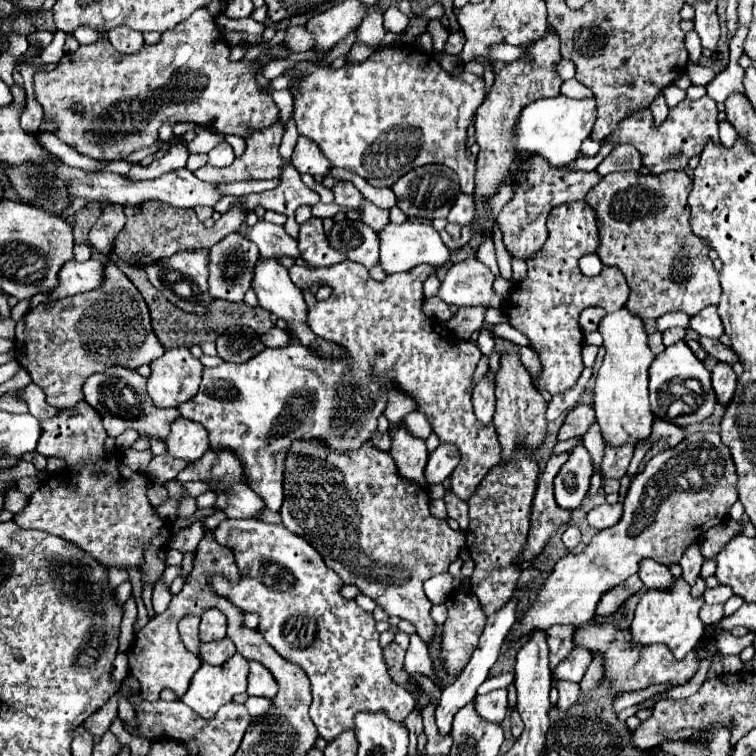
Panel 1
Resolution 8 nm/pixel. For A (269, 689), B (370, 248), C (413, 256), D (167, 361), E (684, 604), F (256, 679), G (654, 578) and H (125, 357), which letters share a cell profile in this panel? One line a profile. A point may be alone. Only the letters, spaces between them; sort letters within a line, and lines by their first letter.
A F
B
C
D
E
G
H

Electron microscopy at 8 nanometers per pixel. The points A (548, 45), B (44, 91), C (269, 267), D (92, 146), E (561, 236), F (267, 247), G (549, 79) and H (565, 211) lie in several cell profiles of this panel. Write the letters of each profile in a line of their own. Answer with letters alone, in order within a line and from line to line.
A G
B D
C
E H
F

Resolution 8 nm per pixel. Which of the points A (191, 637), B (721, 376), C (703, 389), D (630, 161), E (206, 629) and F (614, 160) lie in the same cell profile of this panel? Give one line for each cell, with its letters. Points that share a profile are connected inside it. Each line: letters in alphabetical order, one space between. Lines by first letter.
A
B
C
D F
E

